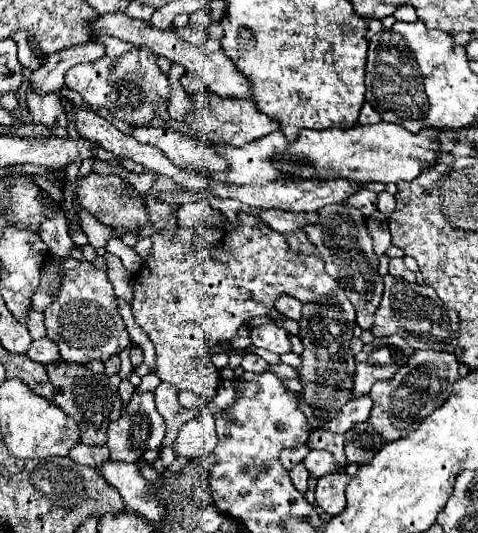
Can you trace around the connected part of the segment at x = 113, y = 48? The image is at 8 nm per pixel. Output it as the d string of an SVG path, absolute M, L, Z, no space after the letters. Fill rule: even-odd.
M96 37L98 41L102 41L104 45L106 45L106 55L108 57L120 57L120 55L124 55L124 53L128 53L128 51L132 51L136 45L132 45L132 43L124 43L124 41L120 41L120 39L110 39L110 37Z

